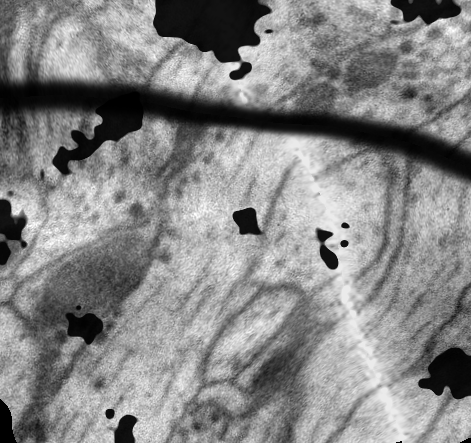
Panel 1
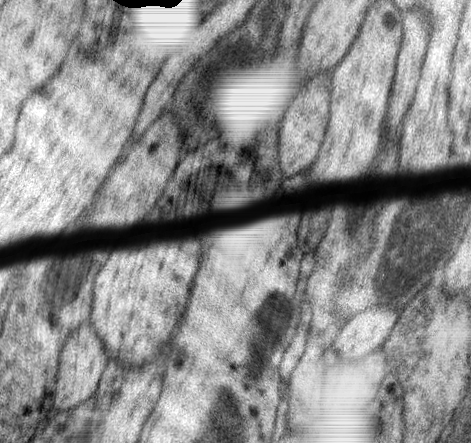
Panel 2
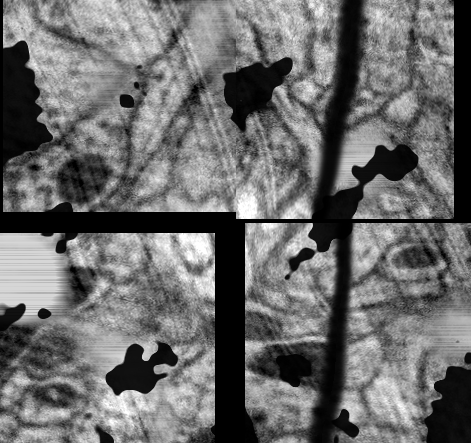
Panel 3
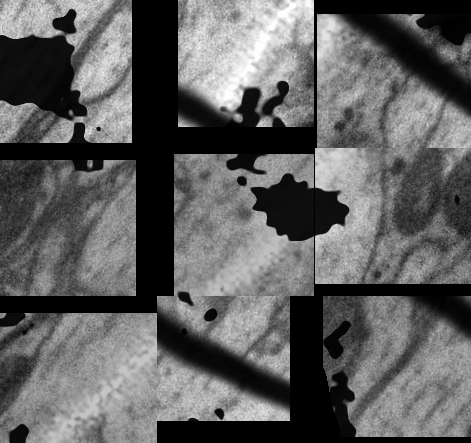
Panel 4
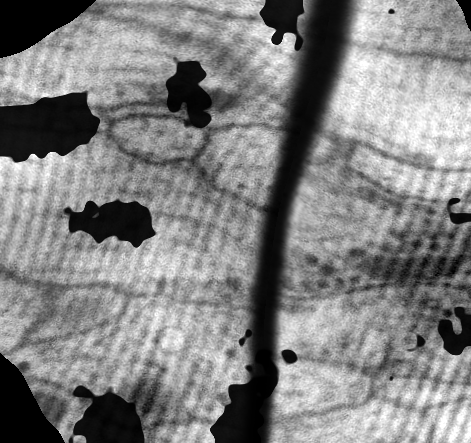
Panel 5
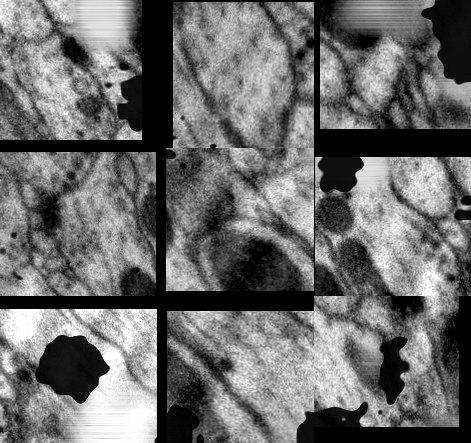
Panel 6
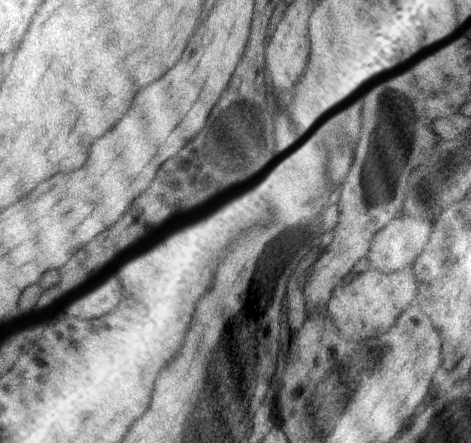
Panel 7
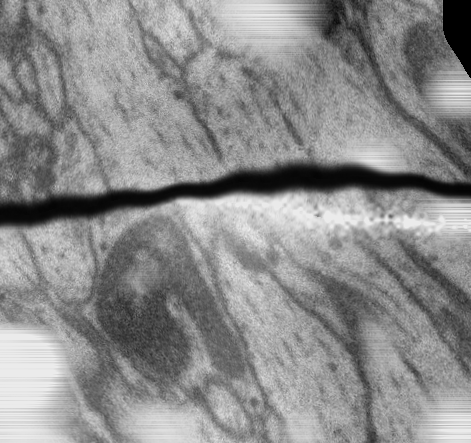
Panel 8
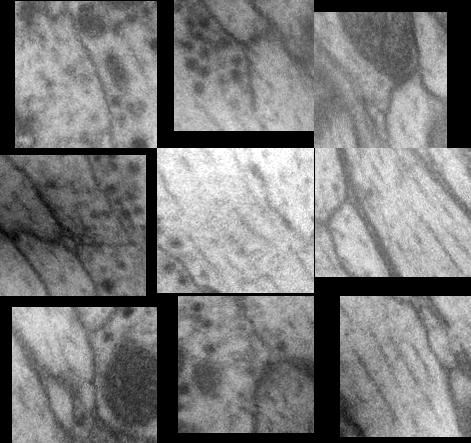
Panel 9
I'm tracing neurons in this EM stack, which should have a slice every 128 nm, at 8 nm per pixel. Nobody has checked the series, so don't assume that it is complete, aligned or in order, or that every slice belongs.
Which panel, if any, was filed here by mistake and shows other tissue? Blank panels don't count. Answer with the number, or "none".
3

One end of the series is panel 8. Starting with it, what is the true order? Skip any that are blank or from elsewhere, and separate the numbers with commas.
8, 4, 9, 5, 1, 6, 7, 2

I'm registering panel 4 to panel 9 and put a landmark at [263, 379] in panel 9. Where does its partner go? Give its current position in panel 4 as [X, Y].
[375, 200]

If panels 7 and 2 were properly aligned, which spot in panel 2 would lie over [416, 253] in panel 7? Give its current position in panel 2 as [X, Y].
[396, 316]

